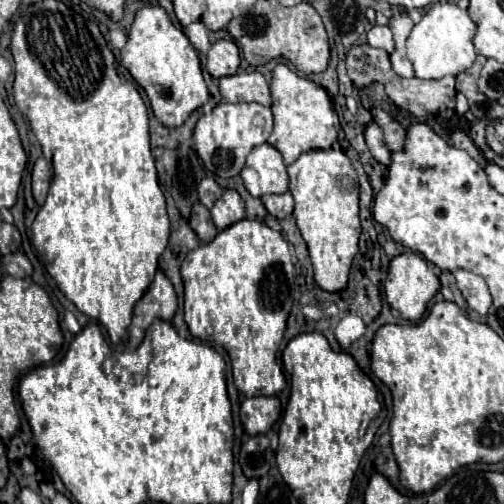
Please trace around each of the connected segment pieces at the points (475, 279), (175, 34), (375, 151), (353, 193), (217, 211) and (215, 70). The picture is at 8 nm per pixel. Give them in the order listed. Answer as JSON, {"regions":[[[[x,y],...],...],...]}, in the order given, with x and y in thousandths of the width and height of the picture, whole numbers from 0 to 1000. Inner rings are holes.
{"regions":[[[[923,534],[907,538],[903,554],[907,554],[907,569],[915,573],[927,605],[935,613],[942,613],[950,625],[966,625],[978,593],[962,554],[935,542],[935,538],[923,538]]],[[[288,10],[268,26],[252,89],[240,97],[240,125],[288,177],[312,240],[327,252],[363,248],[363,240],[415,196],[387,93],[379,89],[363,58],[343,50],[319,10]]],[[[744,240],[728,244],[728,252],[724,252],[724,284],[728,284],[736,308],[740,308],[752,323],[772,327],[772,319],[776,319],[776,300],[768,296],[764,276],[760,276],[760,260],[752,260],[752,248],[748,248]]],[[[617,296],[569,331],[573,379],[585,395],[585,438],[613,490],[625,558],[645,577],[677,577],[688,565],[696,518],[716,466],[712,363],[692,312],[677,296]]],[[[442,375],[442,387],[427,399],[427,407],[419,415],[419,431],[423,431],[423,442],[431,446],[431,454],[446,454],[458,442],[482,435],[486,407],[482,407],[482,395],[474,391],[474,383],[466,375]]],[[[435,77],[411,101],[411,141],[423,153],[466,149],[474,141],[474,97],[466,81]]]]}

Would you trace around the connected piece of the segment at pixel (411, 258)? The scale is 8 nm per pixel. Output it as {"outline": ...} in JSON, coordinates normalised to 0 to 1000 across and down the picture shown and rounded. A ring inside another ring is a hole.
{"outline":[[[796,502],[776,514],[772,538],[768,538],[768,558],[764,558],[764,589],[776,613],[792,617],[800,633],[812,637],[831,637],[847,613],[847,601],[855,589],[871,577],[871,554],[855,538],[851,522],[831,506],[831,502]]]}

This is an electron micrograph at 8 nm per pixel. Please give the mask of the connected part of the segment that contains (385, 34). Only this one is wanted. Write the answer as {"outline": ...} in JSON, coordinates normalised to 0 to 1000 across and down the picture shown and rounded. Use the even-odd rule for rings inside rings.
{"outline":[[[744,50],[744,54],[728,65],[728,85],[732,85],[736,93],[764,97],[768,105],[784,101],[784,81],[780,81],[780,69],[776,69],[776,58],[772,58],[772,54]]]}

